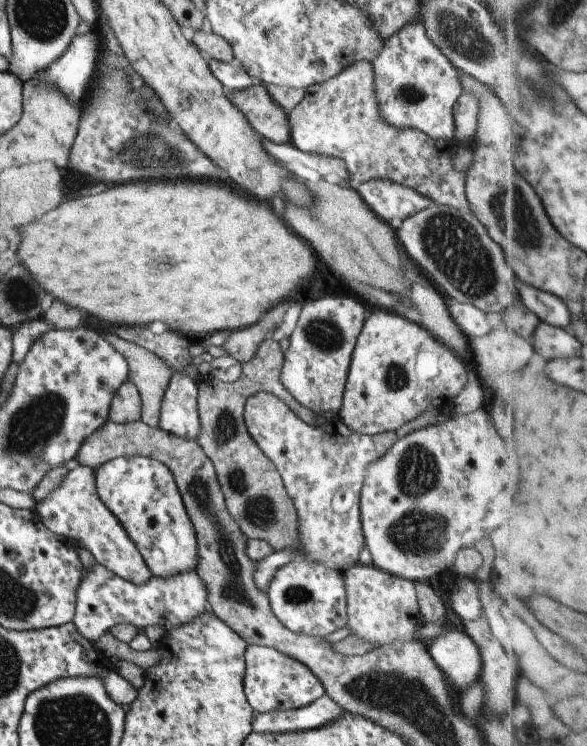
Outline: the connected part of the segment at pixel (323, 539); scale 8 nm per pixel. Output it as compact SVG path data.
M256 392L248 396L244 401L243 416L248 435L257 448L260 448L261 452L271 460L279 473L285 492L288 492L291 497L296 512L297 540L299 540L295 550L285 548L283 552L272 552L256 562L253 584L259 590L265 591L269 580L273 578L273 572L283 564L297 559L317 561L340 572L358 564L357 556L365 546L359 515L359 495L363 486L365 466L369 466L369 462L379 460L397 442L398 437L395 432L389 431L376 435L357 434L351 432L345 424L341 424L338 415L321 426L315 426L312 422L302 421L281 400L266 392Z

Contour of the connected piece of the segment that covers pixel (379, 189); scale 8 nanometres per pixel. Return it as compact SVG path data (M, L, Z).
M367 180L354 189L363 204L383 222L389 222L393 218L403 222L431 205L429 198L415 194L411 187L405 188L389 180Z

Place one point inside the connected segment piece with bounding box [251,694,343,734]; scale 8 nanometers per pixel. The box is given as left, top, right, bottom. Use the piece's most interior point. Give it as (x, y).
(322, 711)

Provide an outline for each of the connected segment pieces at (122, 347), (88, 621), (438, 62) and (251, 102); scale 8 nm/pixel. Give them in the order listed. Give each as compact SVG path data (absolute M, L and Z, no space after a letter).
M105 332L103 336L121 356L125 356L127 380L135 385L140 396L140 421L151 428L157 427L162 396L175 370L152 352L119 338L113 332Z
M96 563L92 570L82 572L78 578L72 622L75 630L91 643L115 624L132 624L141 630L158 624L169 632L177 626L193 622L203 612L212 612L205 590L207 588L195 570L177 572L169 578L150 576L149 582L145 580L143 584L131 584Z
M421 9L419 15L411 24L405 24L405 28L384 41L380 52L371 60L373 70L373 92L377 98L377 114L381 120L393 128L411 128L427 134L437 142L446 143L454 138L454 120L452 115L453 105L457 97L462 93L460 72L449 59L429 42L425 36L423 24L421 24Z
M251 85L247 90L227 92L227 97L256 134L273 144L292 145L286 113L268 95L266 86Z

